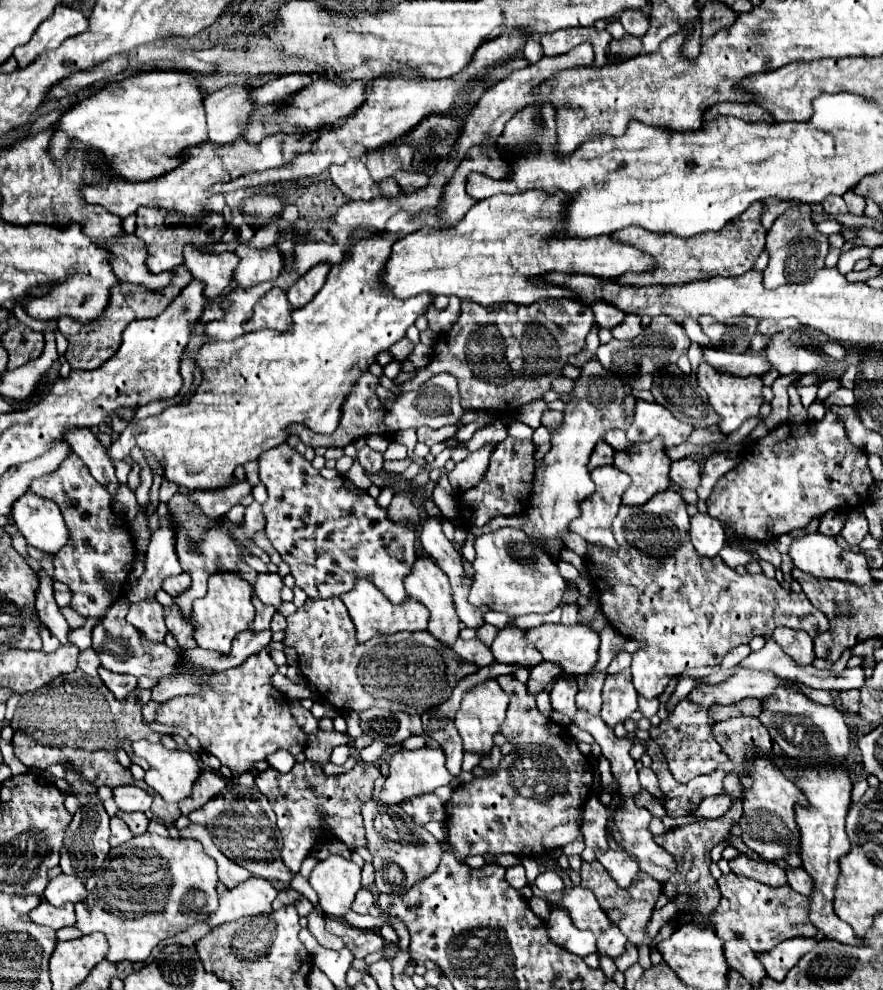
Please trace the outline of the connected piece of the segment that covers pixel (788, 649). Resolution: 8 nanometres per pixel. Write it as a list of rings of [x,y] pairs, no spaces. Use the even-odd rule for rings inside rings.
[[[776,627],[774,633],[772,633],[772,639],[798,665],[810,665],[816,659],[812,637],[804,635],[804,631],[792,631],[788,627]]]

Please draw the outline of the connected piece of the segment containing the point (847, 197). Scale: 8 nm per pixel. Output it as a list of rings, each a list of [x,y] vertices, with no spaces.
[[[846,191],[846,193],[844,193],[844,201],[846,201],[850,213],[854,213],[854,215],[864,215],[864,207],[866,207],[866,205],[864,205],[864,199],[862,199],[862,197],[854,195],[852,191]]]

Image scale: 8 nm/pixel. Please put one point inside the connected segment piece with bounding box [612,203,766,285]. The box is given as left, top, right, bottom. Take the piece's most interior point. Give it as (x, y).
(731, 252)

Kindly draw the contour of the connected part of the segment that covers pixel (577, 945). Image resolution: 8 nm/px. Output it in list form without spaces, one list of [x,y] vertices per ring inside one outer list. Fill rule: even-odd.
[[[552,909],[550,919],[546,921],[546,927],[548,927],[548,937],[552,939],[552,943],[580,957],[596,953],[596,937],[592,935],[592,931],[576,929],[574,923],[568,919],[566,911]]]

